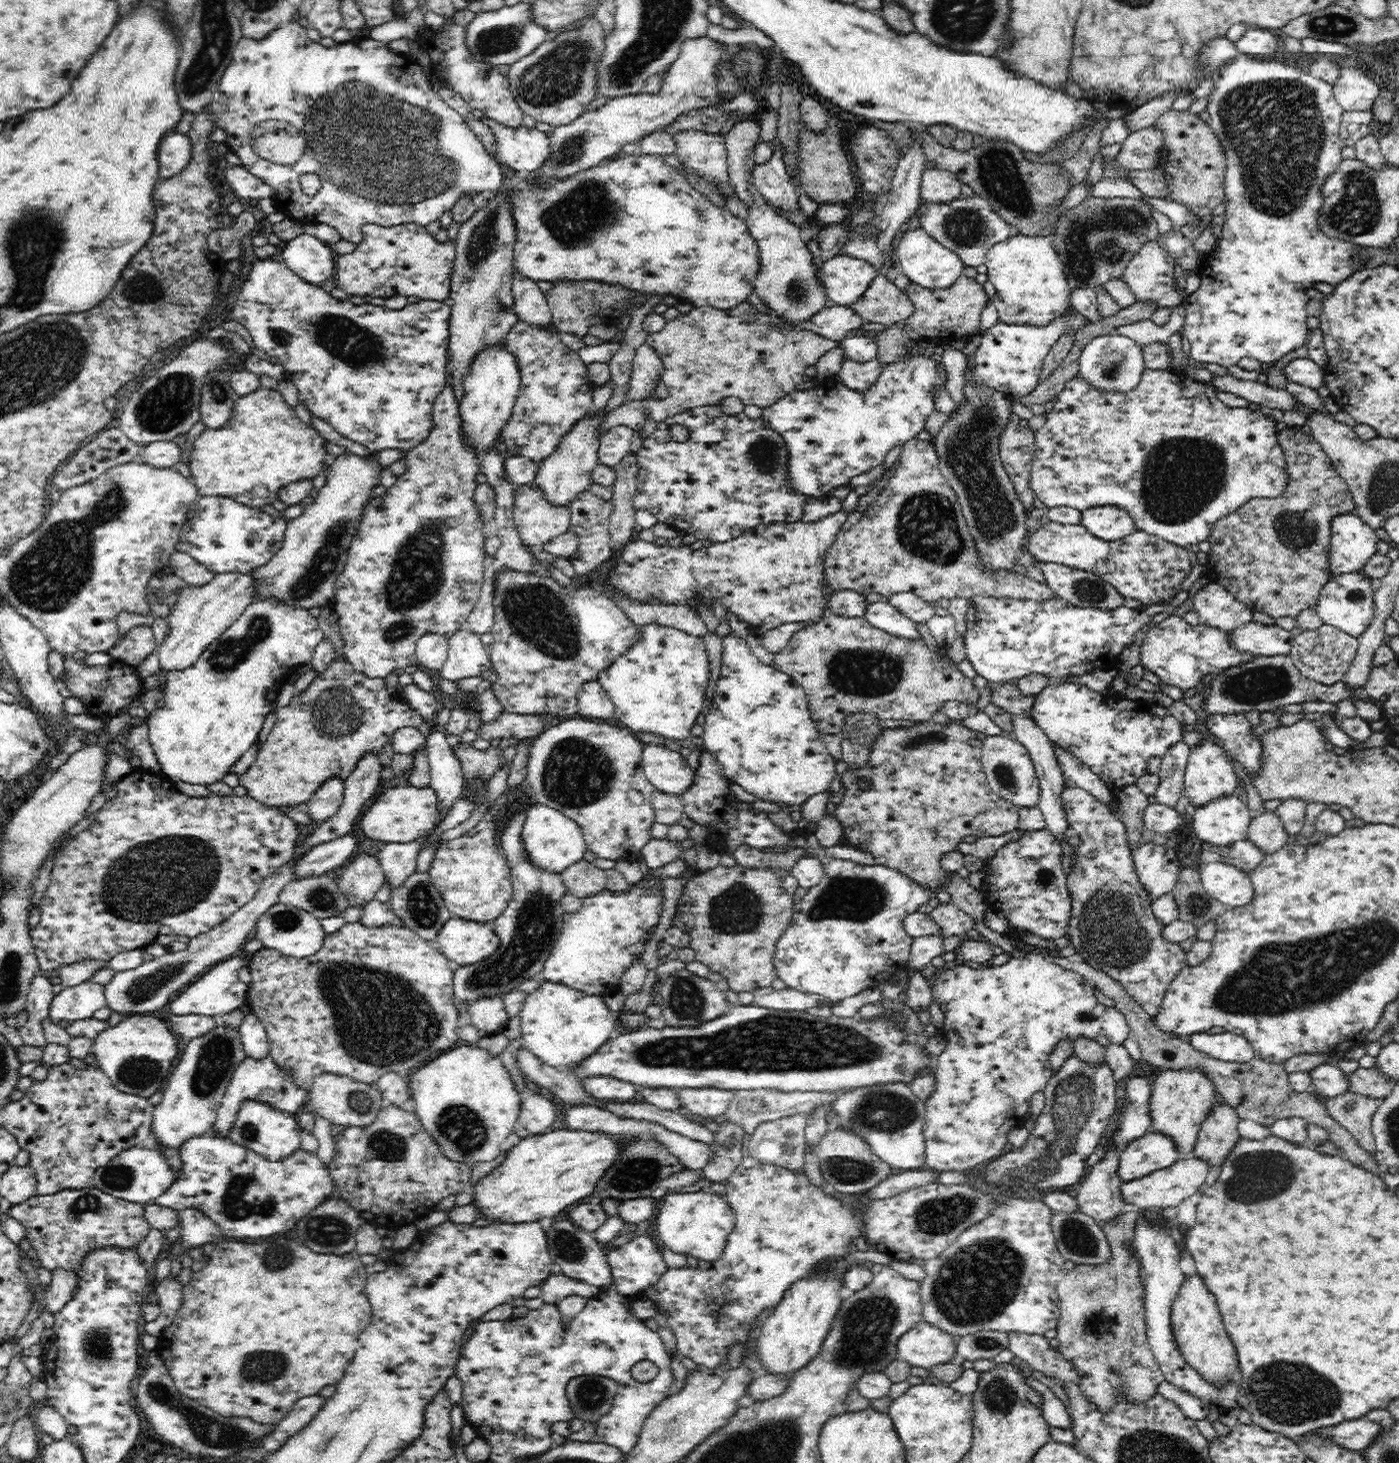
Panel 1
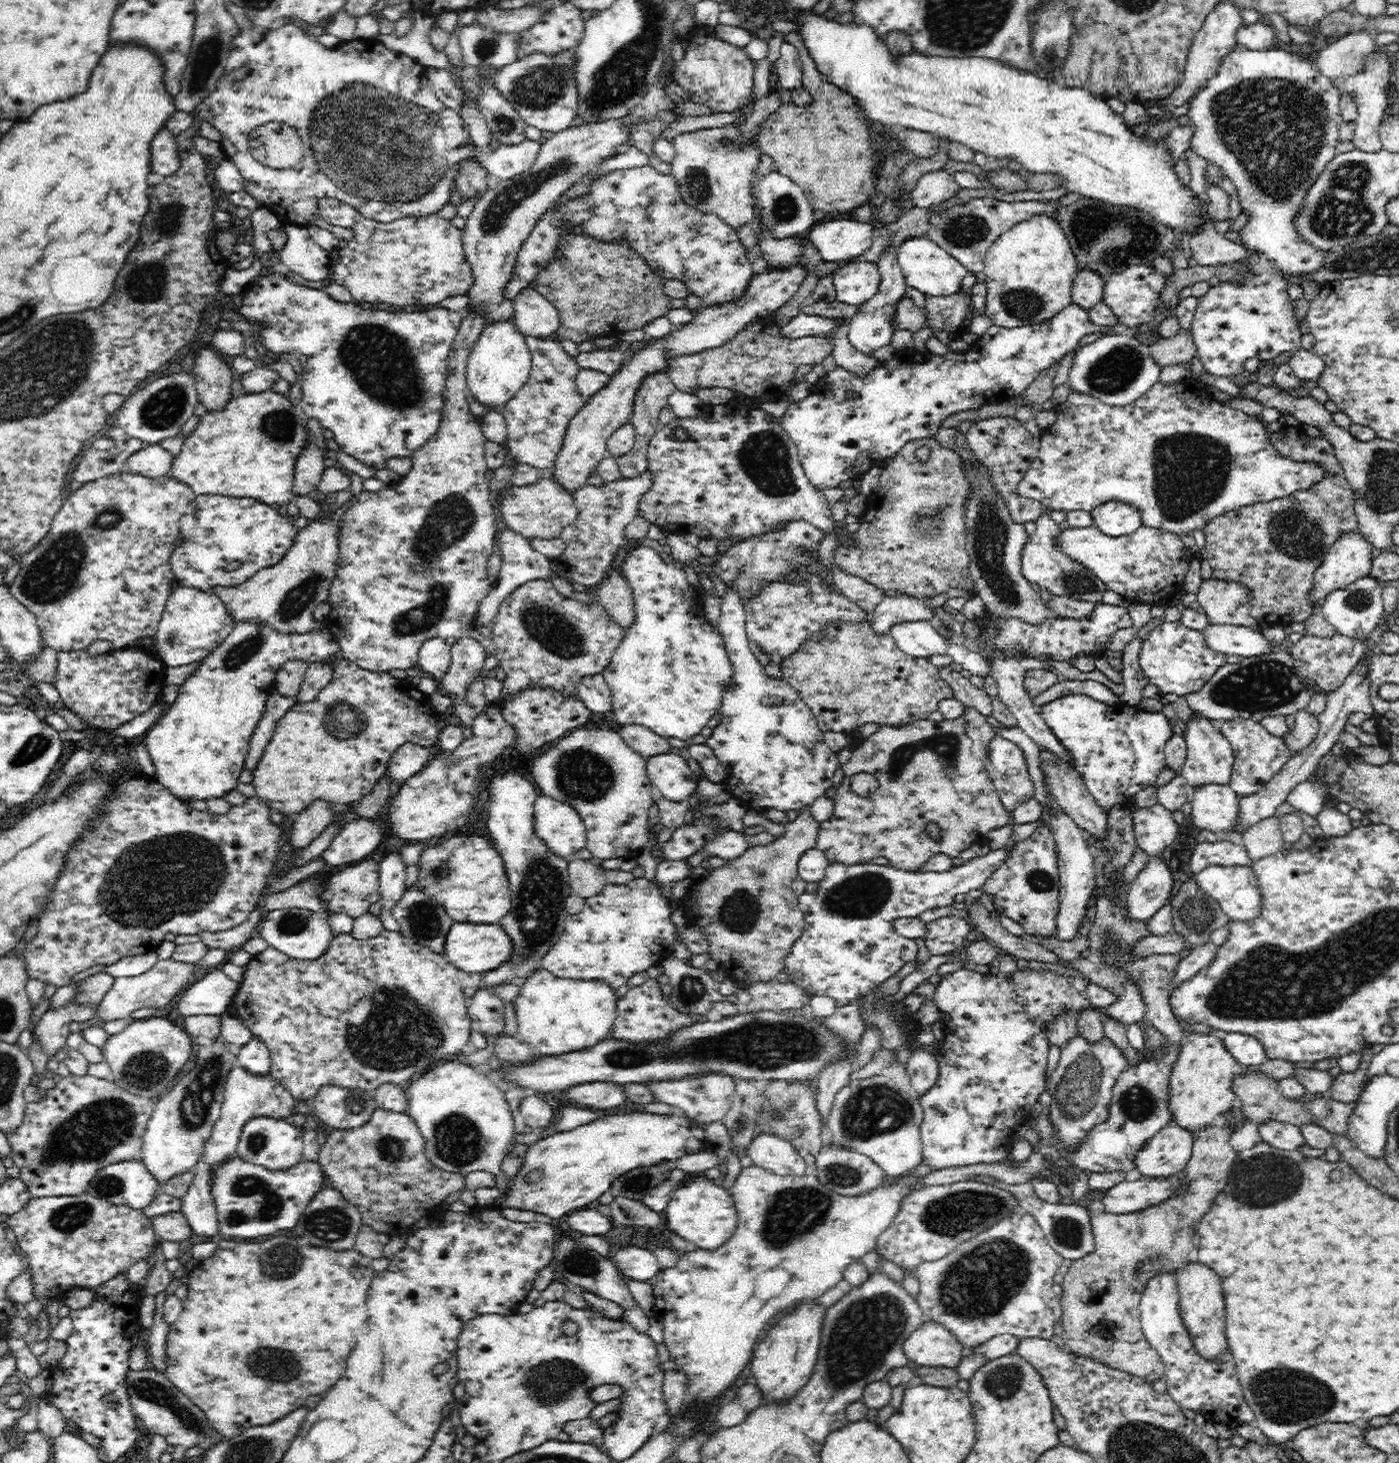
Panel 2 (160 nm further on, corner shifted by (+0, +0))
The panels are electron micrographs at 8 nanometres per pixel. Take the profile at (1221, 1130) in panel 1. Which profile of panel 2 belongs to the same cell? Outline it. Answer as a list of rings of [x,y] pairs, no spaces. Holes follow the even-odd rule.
[[[1229,1119],[1223,1128],[1218,1126],[1206,1128],[1195,1138],[1193,1152],[1186,1169],[1177,1174],[1181,1180],[1185,1181],[1186,1192],[1180,1196],[1174,1196],[1173,1199],[1166,1200],[1162,1204],[1145,1208],[1144,1210],[1126,1214],[1094,1214],[1090,1210],[1091,1229],[1095,1240],[1095,1249],[1093,1253],[1087,1254],[1079,1261],[1074,1261],[1071,1266],[1064,1269],[1060,1275],[1062,1293],[1059,1297],[1061,1309],[1063,1310],[1060,1318],[1062,1325],[1062,1337],[1065,1340],[1065,1349],[1074,1354],[1088,1357],[1096,1362],[1105,1364],[1107,1367],[1127,1372],[1142,1378],[1146,1383],[1154,1383],[1158,1379],[1164,1378],[1164,1363],[1155,1349],[1148,1346],[1145,1336],[1141,1329],[1141,1318],[1139,1311],[1140,1296],[1146,1288],[1146,1282],[1154,1274],[1160,1272],[1160,1269],[1168,1270],[1170,1273],[1176,1273],[1177,1269],[1183,1266],[1187,1260],[1189,1251],[1196,1248],[1194,1244],[1194,1230],[1198,1226],[1198,1220],[1210,1210],[1212,1200],[1219,1196],[1229,1177],[1229,1171],[1236,1161],[1237,1153],[1230,1145],[1230,1138],[1237,1125],[1238,1119]],[[1108,1274],[1108,1278],[1114,1282],[1116,1276],[1122,1276],[1122,1290],[1116,1290],[1116,1284],[1110,1284],[1110,1300],[1100,1298],[1100,1296],[1090,1296],[1086,1292],[1086,1286],[1082,1286],[1088,1276],[1098,1276]]]

